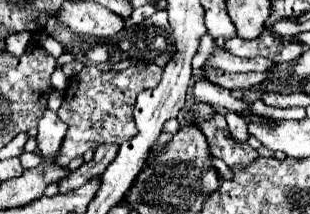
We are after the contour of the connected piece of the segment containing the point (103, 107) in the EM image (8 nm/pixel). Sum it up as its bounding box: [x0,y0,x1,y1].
[54,65,162,167]

